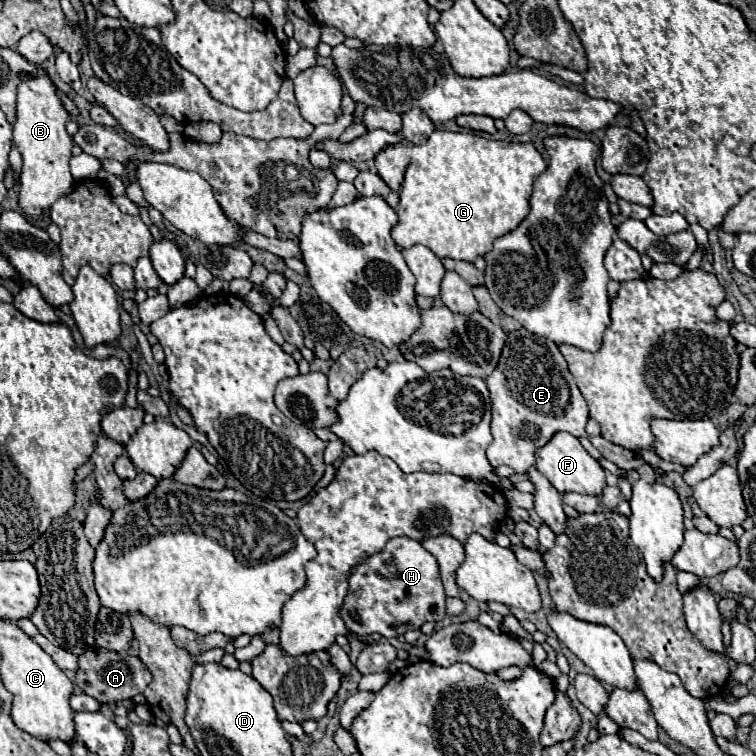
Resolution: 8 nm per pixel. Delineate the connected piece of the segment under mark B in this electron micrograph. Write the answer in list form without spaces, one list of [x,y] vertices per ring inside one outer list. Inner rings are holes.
[[[22,75],[22,83],[18,85],[18,105],[12,143],[24,159],[18,207],[28,219],[42,219],[44,213],[54,205],[54,201],[60,199],[74,185],[74,177],[70,175],[68,167],[68,161],[72,157],[72,137],[64,129],[64,123],[68,119],[70,117],[62,101],[58,99],[56,87],[48,75],[36,79]]]

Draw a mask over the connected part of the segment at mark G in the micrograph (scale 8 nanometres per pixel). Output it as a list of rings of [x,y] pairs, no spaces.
[[[435,130],[424,145],[400,143],[386,147],[376,155],[374,161],[384,183],[394,187],[394,192],[400,195],[400,203],[396,207],[400,221],[392,233],[420,233],[420,239],[394,239],[396,245],[408,249],[420,243],[432,249],[440,259],[450,257],[460,261],[474,261],[476,257],[484,257],[492,249],[494,239],[510,233],[520,225],[520,221],[528,215],[528,201],[534,181],[546,171],[546,163],[532,143],[490,141],[476,133],[450,133],[443,130]]]

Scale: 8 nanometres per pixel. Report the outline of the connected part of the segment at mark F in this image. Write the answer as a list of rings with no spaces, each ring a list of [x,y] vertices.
[[[556,433],[542,449],[536,451],[536,469],[552,483],[552,487],[560,493],[584,493],[584,495],[602,495],[606,481],[604,469],[596,459],[588,455],[588,451],[580,445],[576,437],[570,433]]]

